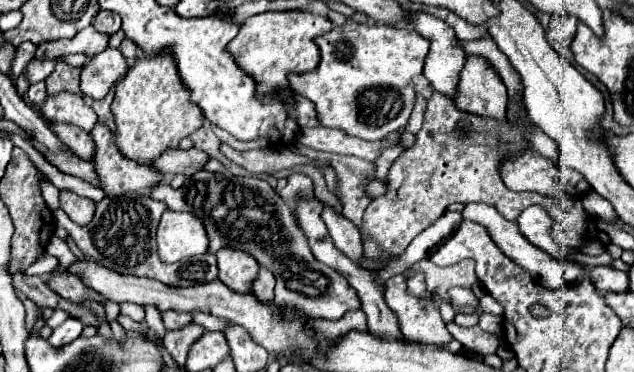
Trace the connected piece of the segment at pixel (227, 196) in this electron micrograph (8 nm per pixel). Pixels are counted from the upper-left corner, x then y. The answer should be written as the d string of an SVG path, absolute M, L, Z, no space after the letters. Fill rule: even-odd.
M200 169L188 177L180 189L172 189L168 183L152 187L150 197L164 201L170 211L190 211L202 219L210 239L210 253L216 253L220 247L234 247L250 253L262 267L270 269L276 277L276 303L302 309L308 317L322 317L330 321L340 319L344 311L360 307L356 289L344 275L320 263L312 255L308 239L298 227L292 209L274 195L274 189L264 179L226 179L224 175Z

